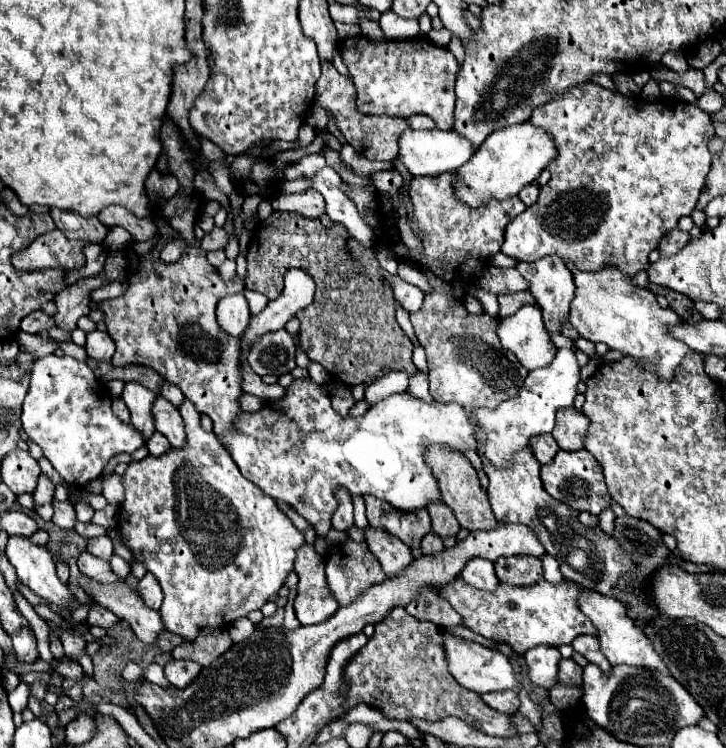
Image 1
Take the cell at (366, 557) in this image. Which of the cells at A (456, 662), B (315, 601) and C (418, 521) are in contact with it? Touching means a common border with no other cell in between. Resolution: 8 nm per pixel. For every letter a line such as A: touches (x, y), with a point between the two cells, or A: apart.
A: apart
B: touches (327, 584)
C: apart

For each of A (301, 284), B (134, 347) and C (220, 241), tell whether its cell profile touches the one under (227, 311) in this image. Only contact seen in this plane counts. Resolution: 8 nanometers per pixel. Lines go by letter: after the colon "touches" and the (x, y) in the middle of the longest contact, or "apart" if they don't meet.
A: touches (246, 326)
B: touches (217, 319)
C: apart

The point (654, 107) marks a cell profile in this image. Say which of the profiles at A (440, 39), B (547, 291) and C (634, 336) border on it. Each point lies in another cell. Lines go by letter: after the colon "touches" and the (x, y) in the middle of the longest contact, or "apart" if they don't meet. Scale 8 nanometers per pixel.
A: apart
B: touches (541, 257)
C: touches (597, 269)

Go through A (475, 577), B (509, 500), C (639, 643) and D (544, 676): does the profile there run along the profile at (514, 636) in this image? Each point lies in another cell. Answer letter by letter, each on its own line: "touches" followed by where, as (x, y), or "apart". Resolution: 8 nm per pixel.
A: touches (477, 588)
B: touches (573, 581)
C: touches (583, 612)
D: touches (541, 644)

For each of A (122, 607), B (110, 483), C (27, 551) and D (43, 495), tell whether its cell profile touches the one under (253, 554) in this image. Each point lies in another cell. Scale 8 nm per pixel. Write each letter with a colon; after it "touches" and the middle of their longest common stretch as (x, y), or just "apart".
A: touches (162, 620)
B: touches (124, 491)
C: apart
D: apart

